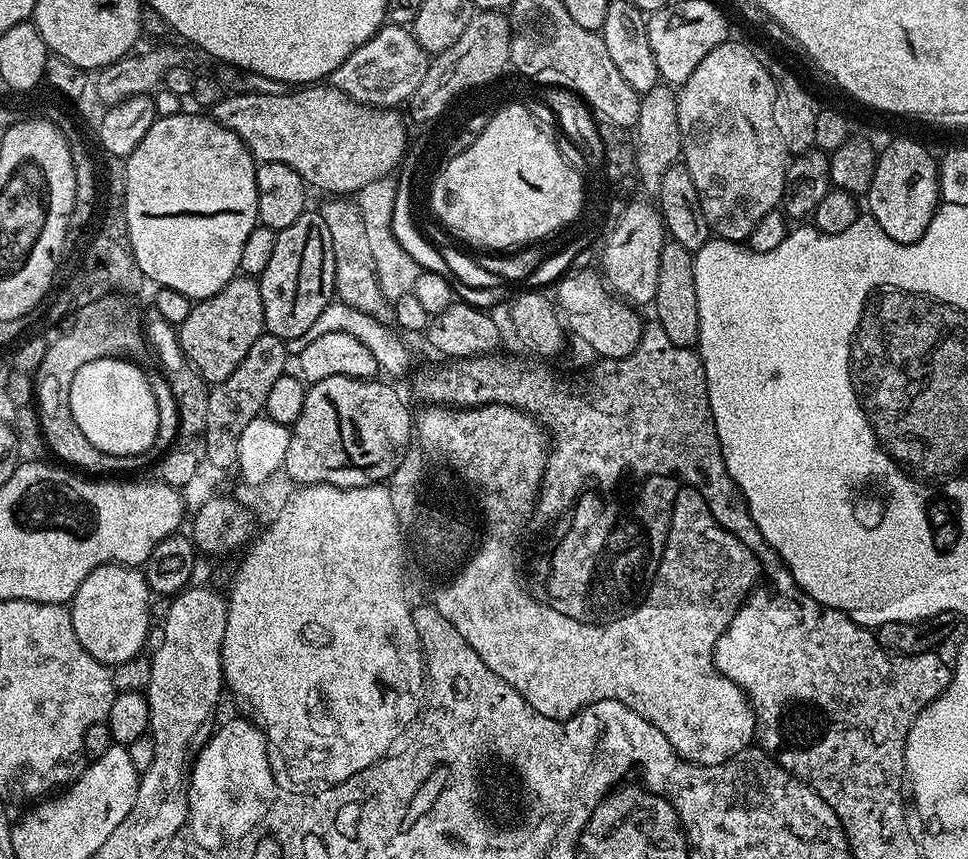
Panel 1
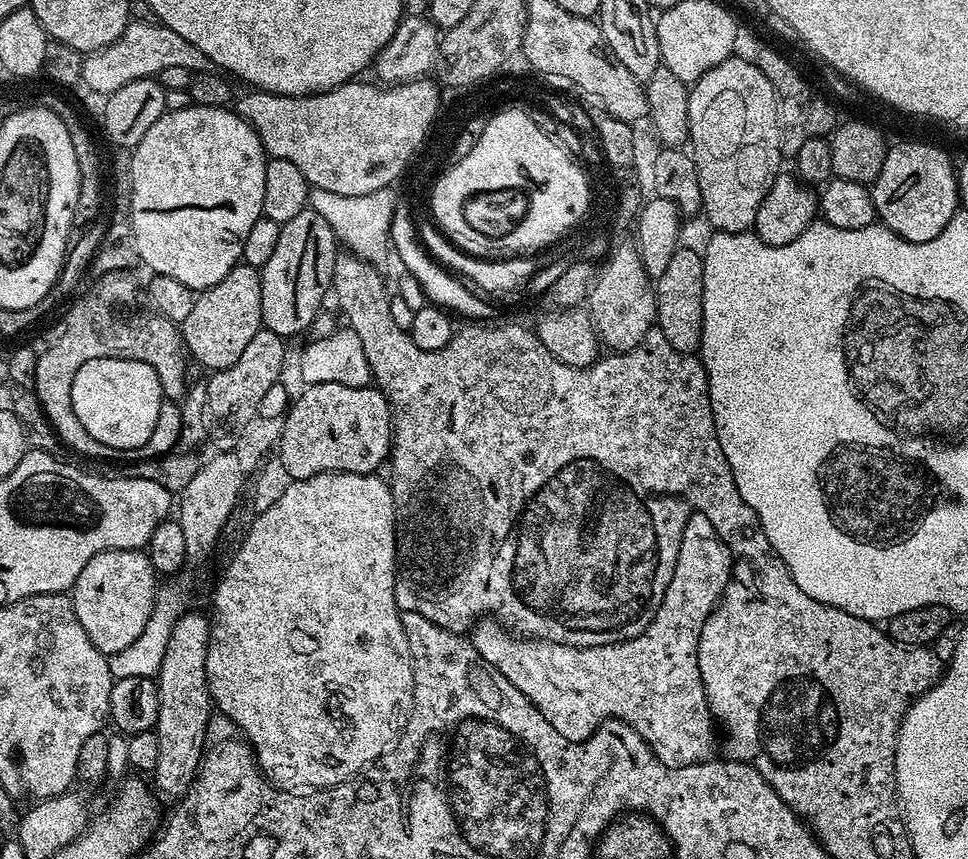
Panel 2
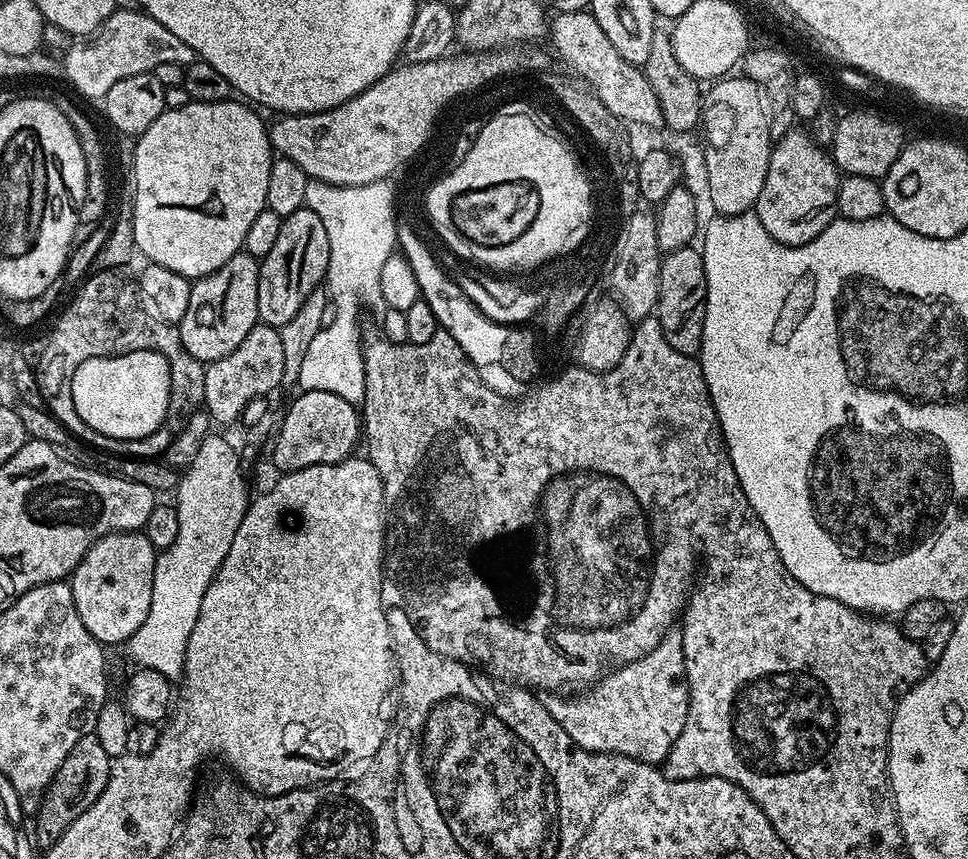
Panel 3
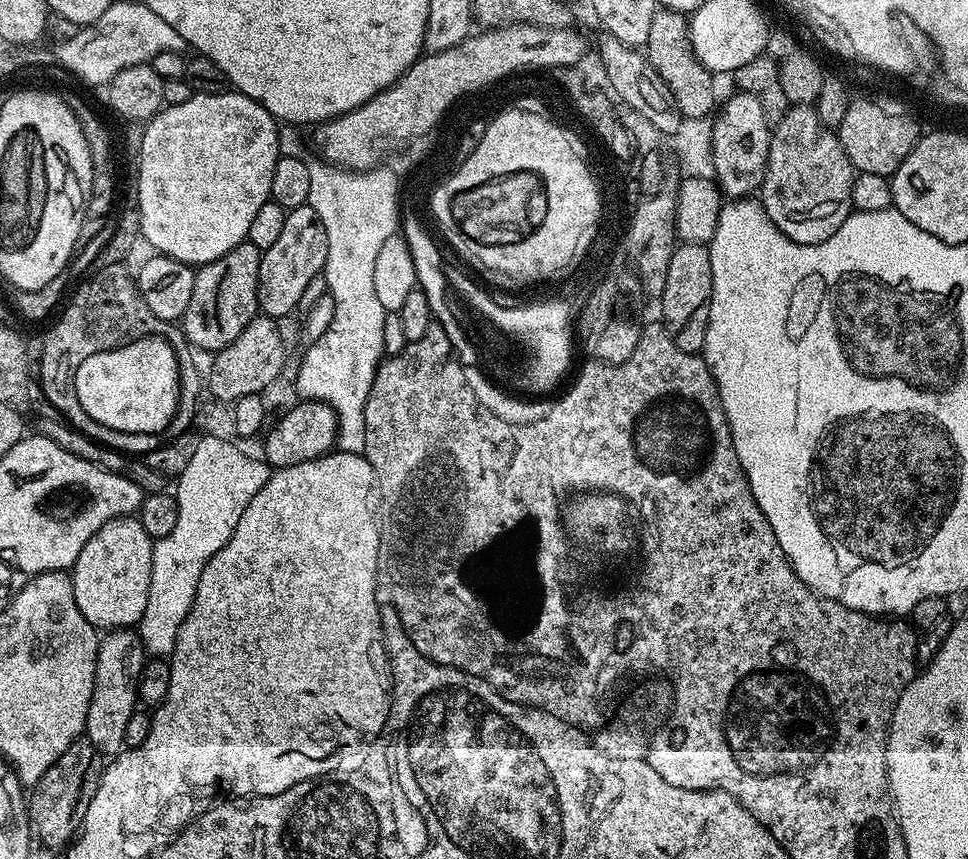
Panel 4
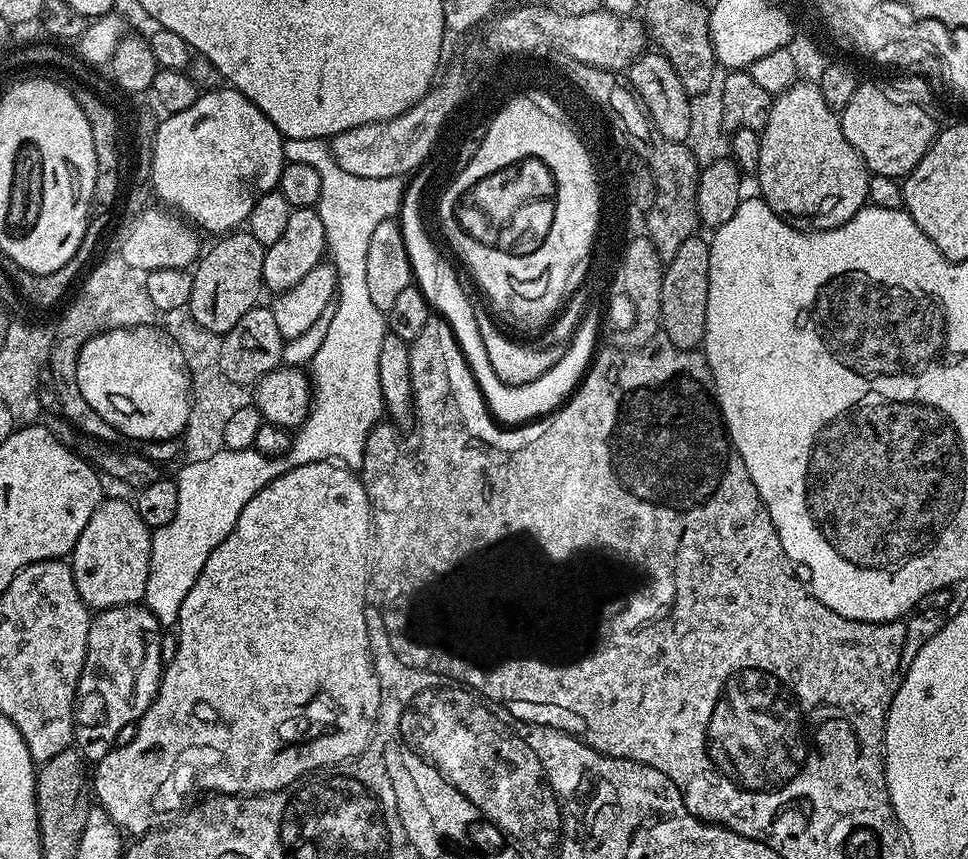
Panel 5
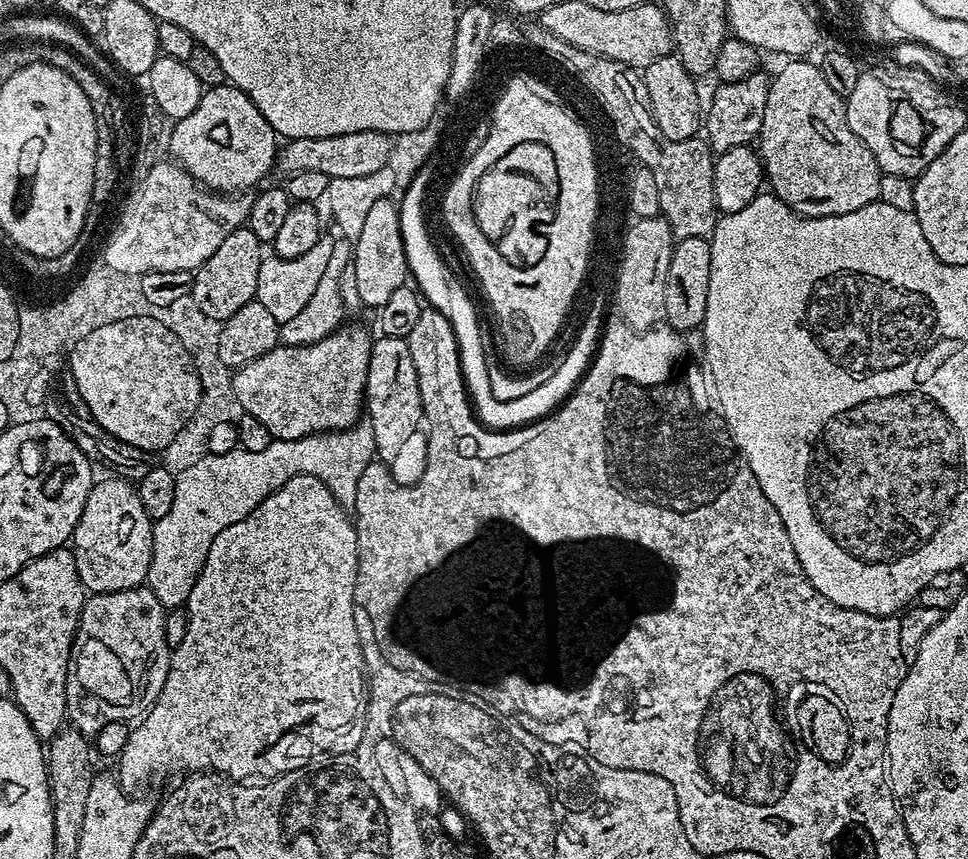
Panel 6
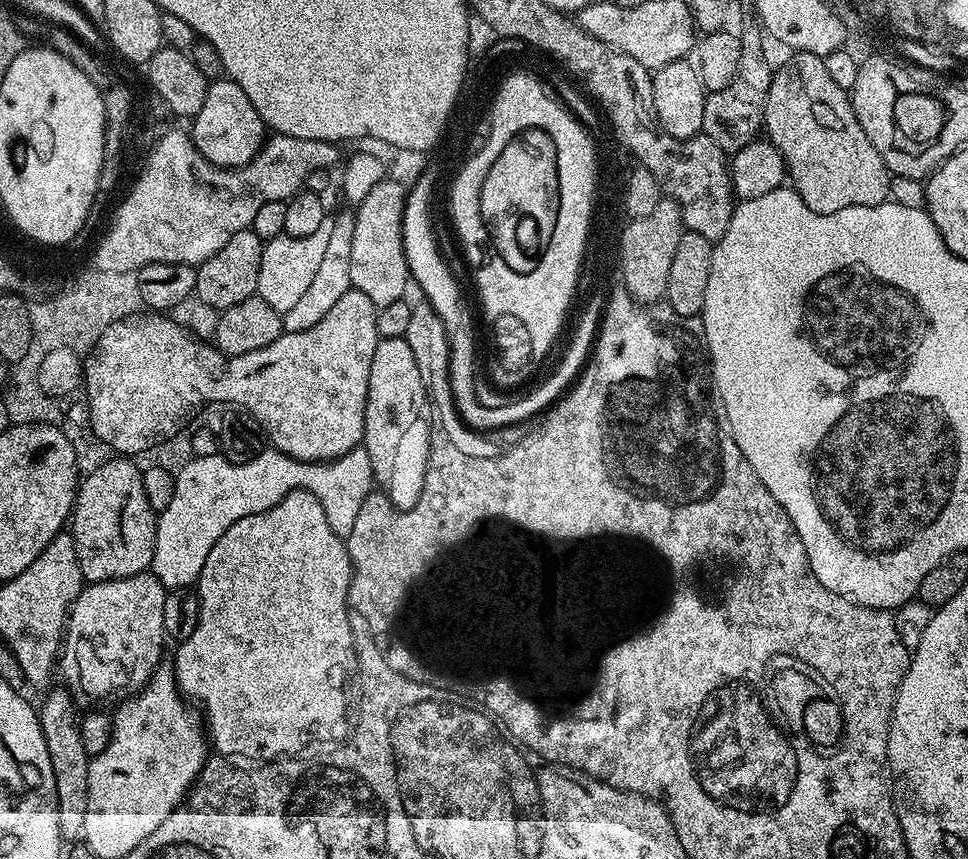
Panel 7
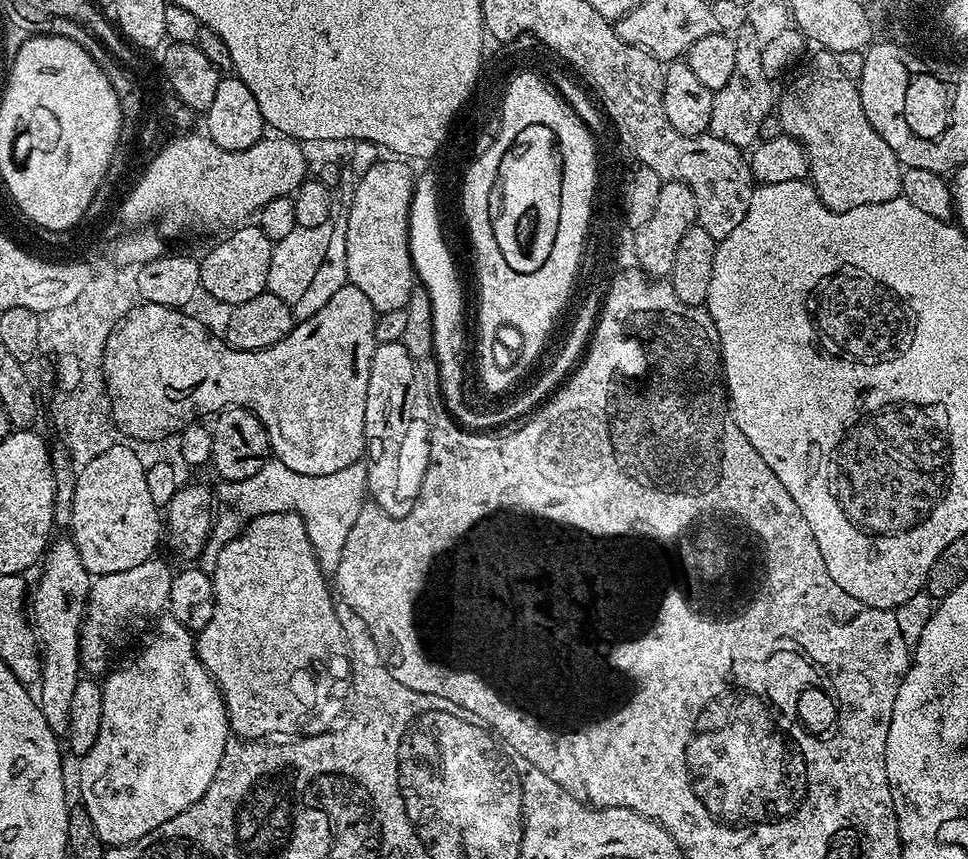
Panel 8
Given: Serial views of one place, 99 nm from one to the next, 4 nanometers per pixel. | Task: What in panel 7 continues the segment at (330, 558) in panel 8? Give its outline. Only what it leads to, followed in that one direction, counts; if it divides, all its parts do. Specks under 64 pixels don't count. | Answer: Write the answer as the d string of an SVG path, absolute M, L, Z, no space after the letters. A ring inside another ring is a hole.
M363 446L342 454L336 460L295 460L275 448L265 447L257 456L235 464L227 456L193 456L175 475L174 498L156 518L156 541L150 571L166 590L192 588L206 566L206 554L214 542L242 518L262 514L291 492L309 492L322 502L326 522L334 534L347 538L354 530L358 509L374 490L370 454Z

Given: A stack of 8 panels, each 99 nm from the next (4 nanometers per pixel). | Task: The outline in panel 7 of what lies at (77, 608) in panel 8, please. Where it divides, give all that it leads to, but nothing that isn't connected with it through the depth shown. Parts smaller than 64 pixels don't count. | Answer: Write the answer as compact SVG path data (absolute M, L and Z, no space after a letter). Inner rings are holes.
M51 687L46 698L38 706L37 716L42 726L46 748L50 753L50 762L54 769L55 792L58 794L59 830L63 841L76 842L83 839L85 816L88 809L89 757L82 743L79 711L71 694L62 689Z

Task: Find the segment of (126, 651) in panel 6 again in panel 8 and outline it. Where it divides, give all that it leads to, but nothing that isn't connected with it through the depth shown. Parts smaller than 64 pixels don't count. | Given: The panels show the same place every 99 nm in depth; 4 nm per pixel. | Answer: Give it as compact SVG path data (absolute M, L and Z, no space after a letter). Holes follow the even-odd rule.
M153 558L142 562L142 566L98 576L91 581L87 611L80 628L80 663L87 671L89 668L103 673L109 667L108 651L122 643L143 620L151 621L167 609L173 569L160 559Z

